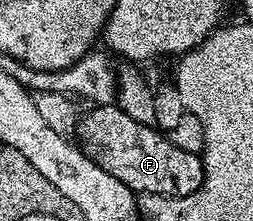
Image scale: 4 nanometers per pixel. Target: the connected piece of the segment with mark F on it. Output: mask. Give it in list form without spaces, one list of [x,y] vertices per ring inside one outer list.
[[[119,104],[97,105],[79,118],[75,136],[84,154],[102,171],[114,175],[137,195],[153,197],[185,197],[204,186],[204,162],[199,152],[179,149],[171,136],[152,125],[141,125],[138,119],[130,119]]]

